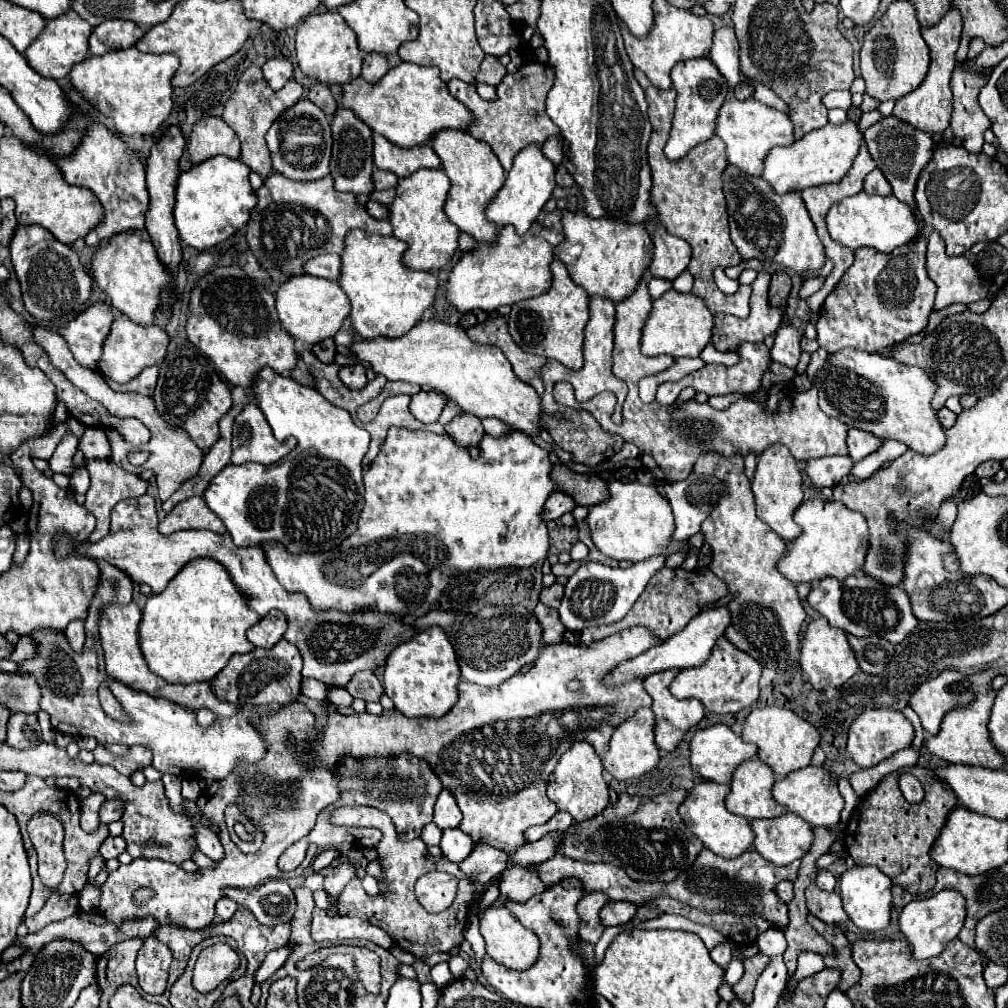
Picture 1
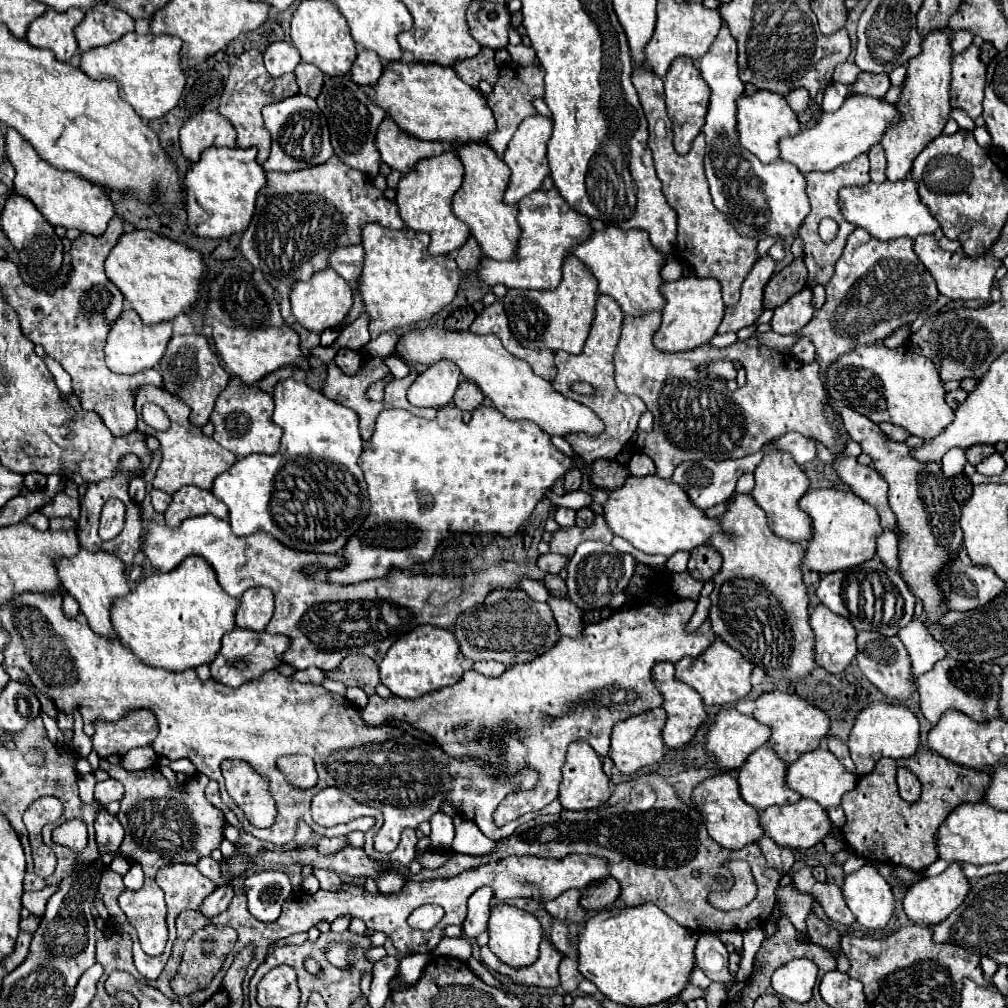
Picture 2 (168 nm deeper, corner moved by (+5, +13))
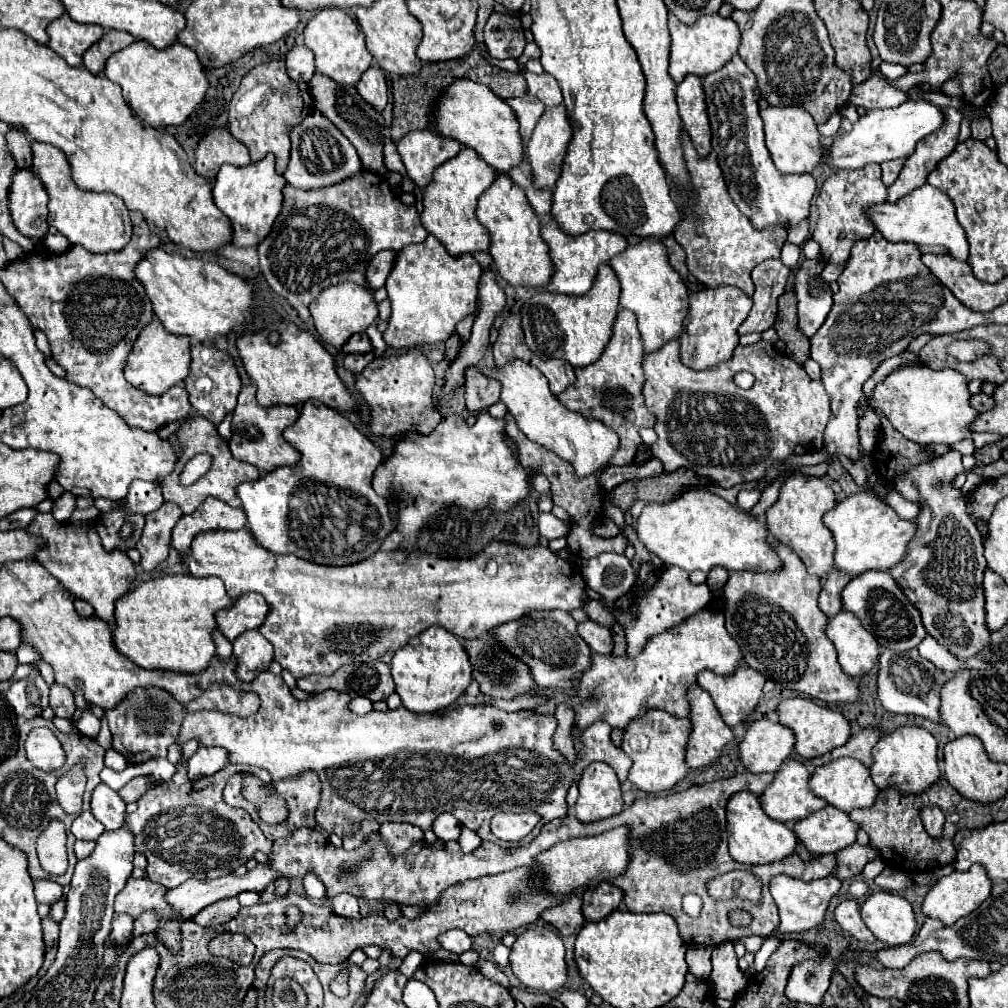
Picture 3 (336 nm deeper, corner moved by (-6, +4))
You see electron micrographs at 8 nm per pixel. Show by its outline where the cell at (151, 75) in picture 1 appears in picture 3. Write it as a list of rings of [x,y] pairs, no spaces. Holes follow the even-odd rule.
[[[137,40],[125,50],[115,52],[107,60],[103,74],[121,86],[123,98],[131,110],[155,128],[183,124],[195,106],[203,100],[209,86],[197,54],[179,42],[173,42],[171,46],[159,50],[145,40]]]

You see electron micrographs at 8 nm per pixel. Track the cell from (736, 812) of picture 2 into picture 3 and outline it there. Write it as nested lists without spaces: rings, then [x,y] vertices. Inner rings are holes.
[[[737,792],[727,802],[727,834],[729,834],[729,854],[741,864],[775,862],[791,854],[797,846],[793,830],[769,818],[753,792]]]

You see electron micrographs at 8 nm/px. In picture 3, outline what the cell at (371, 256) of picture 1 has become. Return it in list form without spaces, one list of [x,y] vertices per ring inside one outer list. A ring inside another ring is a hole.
[[[427,236],[421,244],[401,248],[385,282],[391,302],[389,326],[383,332],[385,342],[393,348],[445,342],[455,332],[455,324],[475,310],[479,278],[481,266],[471,254],[453,258],[433,236]]]

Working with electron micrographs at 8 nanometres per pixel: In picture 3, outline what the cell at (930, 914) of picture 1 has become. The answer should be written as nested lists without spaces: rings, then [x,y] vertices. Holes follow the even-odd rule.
[[[973,864],[969,870],[965,872],[951,872],[949,876],[943,876],[939,878],[931,890],[927,892],[925,900],[923,900],[923,914],[927,918],[935,918],[935,920],[941,920],[945,926],[951,926],[955,924],[959,918],[967,916],[969,912],[973,912],[979,904],[983,904],[983,900],[989,896],[991,892],[991,880],[987,878],[987,872],[983,870],[983,866],[979,864]]]

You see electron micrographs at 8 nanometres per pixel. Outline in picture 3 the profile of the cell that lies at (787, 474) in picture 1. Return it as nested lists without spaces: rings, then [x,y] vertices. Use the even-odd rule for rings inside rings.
[[[795,472],[785,478],[777,502],[765,512],[769,534],[781,544],[789,546],[793,552],[797,552],[797,556],[807,566],[807,572],[817,574],[821,578],[825,578],[833,570],[835,542],[831,530],[821,520],[821,516],[833,506],[835,506],[835,494],[821,478]]]

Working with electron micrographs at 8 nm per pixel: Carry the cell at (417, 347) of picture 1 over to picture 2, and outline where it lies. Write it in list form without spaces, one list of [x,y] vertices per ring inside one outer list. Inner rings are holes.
[[[434,325],[428,329],[410,331],[402,335],[394,355],[402,357],[410,365],[416,365],[416,363],[432,365],[440,359],[454,361],[460,367],[462,375],[468,381],[474,381],[484,391],[484,395],[492,399],[492,405],[500,413],[504,413],[512,421],[522,421],[522,419],[532,421],[548,435],[560,435],[560,437],[578,435],[578,433],[600,435],[604,431],[604,423],[592,409],[556,393],[550,381],[538,377],[526,365],[526,361],[516,359],[512,353],[508,353],[496,335],[474,335],[470,331],[446,331],[440,325]]]

